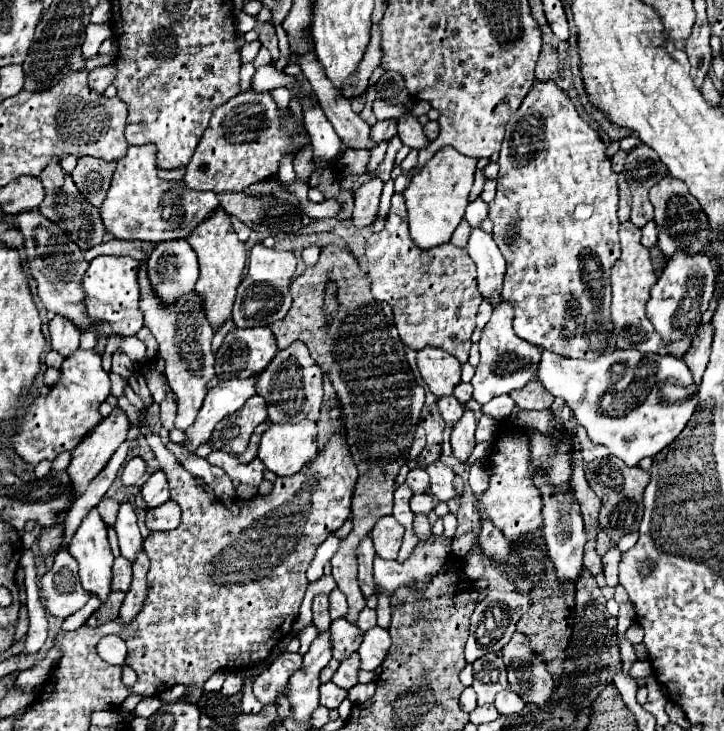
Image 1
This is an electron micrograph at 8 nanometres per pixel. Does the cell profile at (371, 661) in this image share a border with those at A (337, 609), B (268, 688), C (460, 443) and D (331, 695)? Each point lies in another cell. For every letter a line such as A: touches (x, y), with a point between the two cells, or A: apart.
A: apart
B: apart
C: apart
D: apart

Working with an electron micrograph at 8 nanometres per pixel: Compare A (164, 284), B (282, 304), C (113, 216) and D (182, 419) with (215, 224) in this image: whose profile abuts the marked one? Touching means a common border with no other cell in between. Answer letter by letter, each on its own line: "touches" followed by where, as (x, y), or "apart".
A: touches (197, 261)
B: touches (238, 285)
C: touches (201, 221)
D: touches (204, 309)

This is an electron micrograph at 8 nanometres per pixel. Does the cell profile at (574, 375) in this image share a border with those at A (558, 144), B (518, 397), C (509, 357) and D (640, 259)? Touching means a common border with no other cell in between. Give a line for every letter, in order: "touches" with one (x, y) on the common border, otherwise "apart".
A: touches (555, 353)
B: touches (545, 387)
C: touches (538, 362)
D: touches (649, 352)

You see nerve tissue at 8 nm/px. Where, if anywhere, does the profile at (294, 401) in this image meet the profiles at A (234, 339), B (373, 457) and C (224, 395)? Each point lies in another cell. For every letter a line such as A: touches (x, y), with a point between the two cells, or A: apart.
A: touches (269, 363)
B: touches (308, 351)
C: touches (256, 383)

